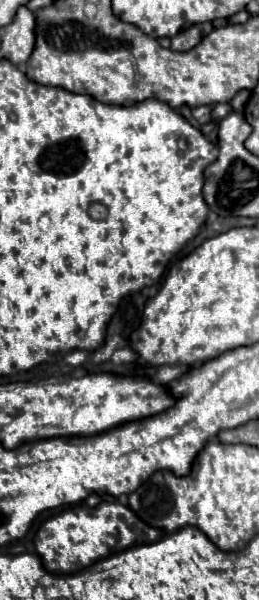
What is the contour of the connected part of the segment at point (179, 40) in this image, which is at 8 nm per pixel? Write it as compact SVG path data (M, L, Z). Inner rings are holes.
M196 23L194 27L188 27L186 31L180 31L178 35L174 35L170 49L174 49L174 51L188 51L194 45L198 45L200 39L204 35L208 35L210 31L212 31L212 23Z

